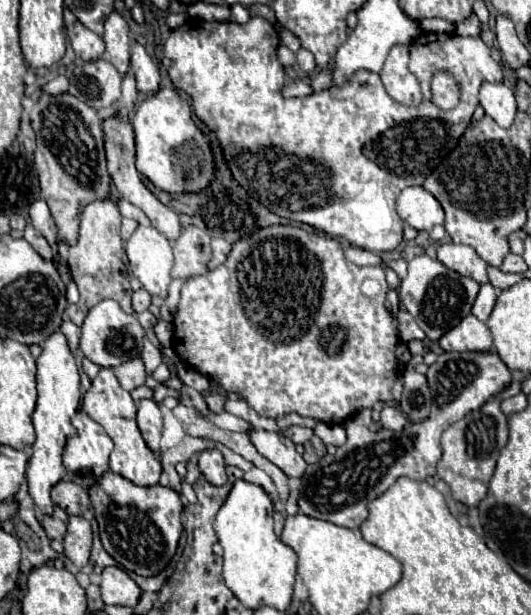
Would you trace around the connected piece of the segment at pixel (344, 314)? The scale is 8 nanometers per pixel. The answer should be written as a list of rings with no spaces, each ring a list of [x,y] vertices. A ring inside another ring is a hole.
[[[272,225],[256,231],[254,235],[248,235],[234,243],[228,259],[224,265],[212,269],[206,275],[192,277],[182,287],[182,297],[178,303],[178,313],[174,317],[174,341],[172,347],[178,353],[178,357],[190,365],[192,369],[198,369],[202,375],[214,375],[218,379],[218,385],[222,385],[230,393],[240,393],[246,403],[262,417],[284,417],[290,413],[298,413],[300,417],[314,417],[322,423],[340,423],[346,417],[350,417],[354,411],[372,407],[376,401],[388,399],[390,389],[396,379],[396,367],[398,360],[394,351],[400,342],[398,331],[394,327],[394,317],[386,309],[386,293],[388,283],[384,277],[382,267],[358,267],[354,263],[348,263],[342,253],[342,245],[332,237],[322,237],[316,233],[306,233],[298,225]]]

